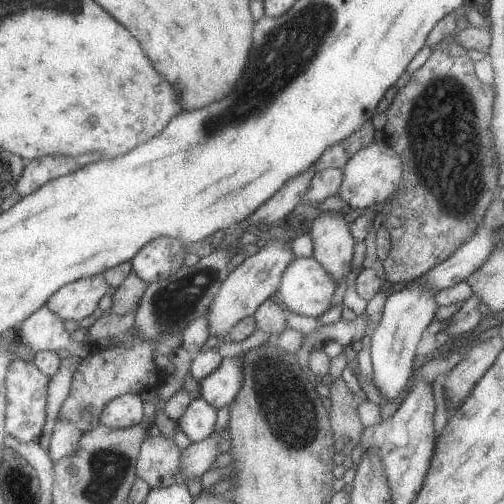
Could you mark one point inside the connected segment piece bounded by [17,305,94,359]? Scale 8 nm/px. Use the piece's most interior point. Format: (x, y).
(41, 331)

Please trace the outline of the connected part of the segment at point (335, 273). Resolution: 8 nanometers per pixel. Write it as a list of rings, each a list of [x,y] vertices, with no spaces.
[[[325,211],[310,220],[310,238],[312,239],[312,257],[339,283],[349,271],[353,256],[354,240],[343,215],[334,211]]]

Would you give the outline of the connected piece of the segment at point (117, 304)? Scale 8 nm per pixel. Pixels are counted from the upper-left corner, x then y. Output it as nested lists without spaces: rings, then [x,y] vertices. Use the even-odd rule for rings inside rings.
[[[129,273],[110,296],[112,305],[109,312],[121,316],[136,311],[146,285],[135,273]]]

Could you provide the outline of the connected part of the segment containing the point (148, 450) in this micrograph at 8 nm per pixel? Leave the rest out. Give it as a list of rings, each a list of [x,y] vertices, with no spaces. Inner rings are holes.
[[[146,436],[136,458],[136,476],[150,489],[160,489],[177,482],[180,449],[171,439]]]

